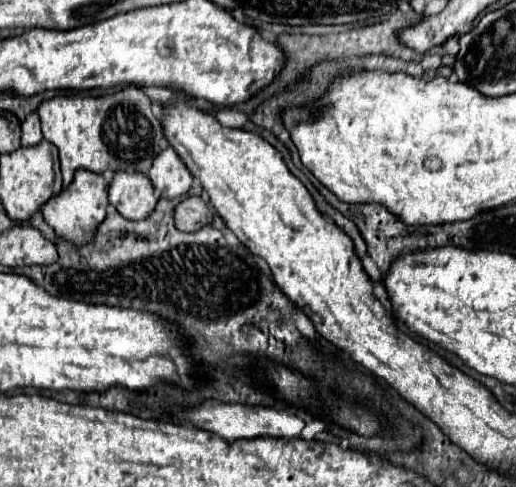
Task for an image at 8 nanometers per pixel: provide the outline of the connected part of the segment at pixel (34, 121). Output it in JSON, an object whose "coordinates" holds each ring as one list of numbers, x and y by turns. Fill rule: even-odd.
{"coordinates":[[34,112,22,122,22,146,32,146,42,142,42,130,40,130,40,118]]}

